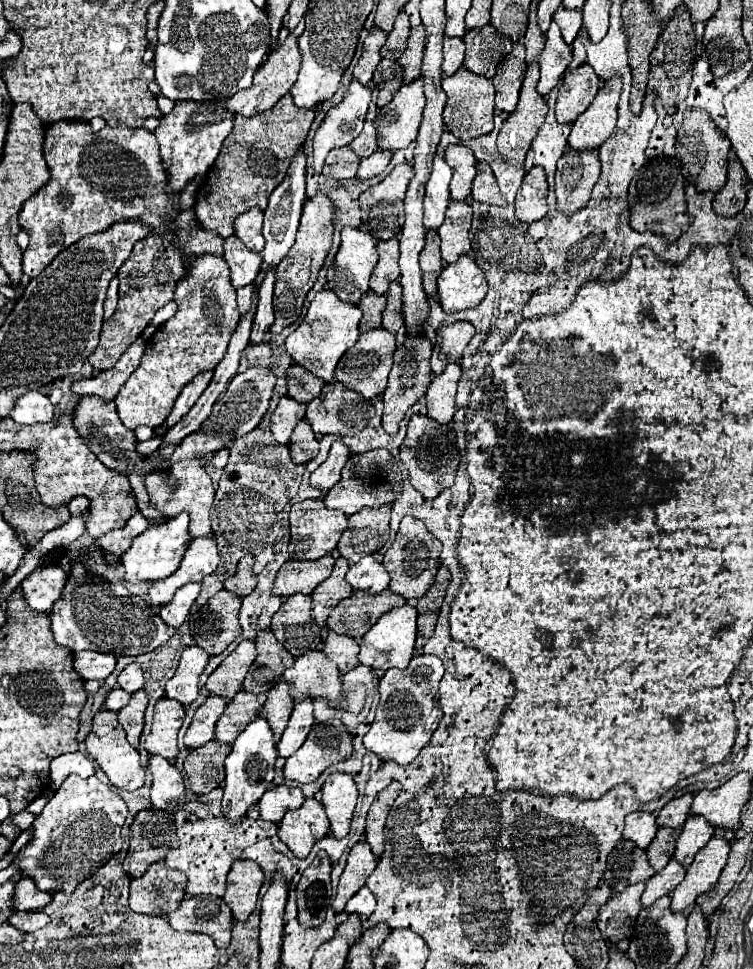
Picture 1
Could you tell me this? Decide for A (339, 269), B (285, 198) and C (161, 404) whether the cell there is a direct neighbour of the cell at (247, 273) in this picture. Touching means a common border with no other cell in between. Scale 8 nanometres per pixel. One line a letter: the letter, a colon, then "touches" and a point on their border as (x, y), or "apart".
A: apart
B: touches (262, 262)
C: touches (229, 274)

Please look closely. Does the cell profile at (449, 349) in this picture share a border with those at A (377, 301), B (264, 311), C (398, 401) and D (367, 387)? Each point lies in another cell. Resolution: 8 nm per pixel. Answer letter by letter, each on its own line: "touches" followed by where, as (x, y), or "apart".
A: apart
B: apart
C: touches (429, 361)
D: apart

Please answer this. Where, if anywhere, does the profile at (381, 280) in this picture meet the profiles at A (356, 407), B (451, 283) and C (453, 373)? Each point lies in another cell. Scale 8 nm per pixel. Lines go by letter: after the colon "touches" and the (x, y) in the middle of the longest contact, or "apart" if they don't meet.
A: apart
B: apart
C: apart

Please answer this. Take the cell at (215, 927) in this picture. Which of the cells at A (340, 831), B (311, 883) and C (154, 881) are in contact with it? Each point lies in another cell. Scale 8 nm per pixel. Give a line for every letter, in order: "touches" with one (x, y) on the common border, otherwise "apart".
A: apart
B: apart
C: touches (178, 906)

